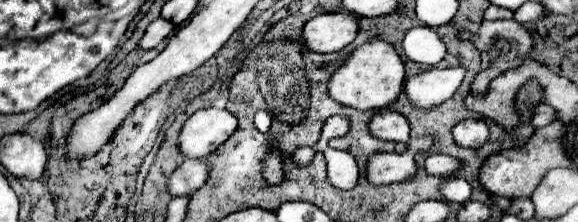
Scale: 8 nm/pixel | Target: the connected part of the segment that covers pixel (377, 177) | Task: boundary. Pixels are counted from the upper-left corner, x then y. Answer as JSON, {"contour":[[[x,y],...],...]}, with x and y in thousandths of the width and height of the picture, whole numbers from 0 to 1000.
{"contour":[[[713,685],[699,694],[647,694],[637,721],[637,811],[644,829],[678,829],[678,820],[702,820],[696,802],[720,784],[720,730]]]}

